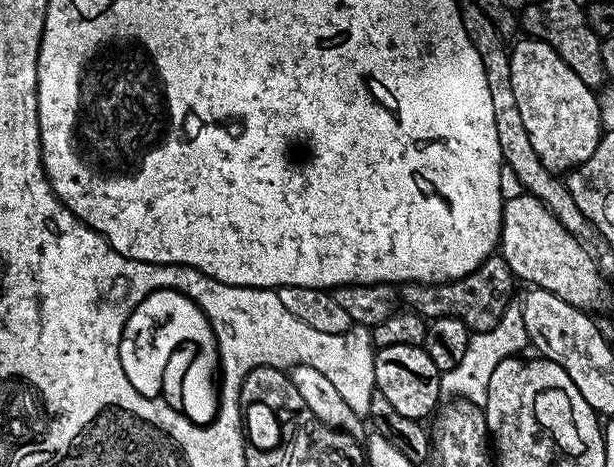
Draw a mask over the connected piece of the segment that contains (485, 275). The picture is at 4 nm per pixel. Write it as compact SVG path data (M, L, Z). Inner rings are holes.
M496 253L490 255L473 273L448 283L405 283L401 287L401 299L410 310L430 321L437 317L457 317L465 321L471 332L493 329L512 306L511 294L515 291L517 280L503 260Z

